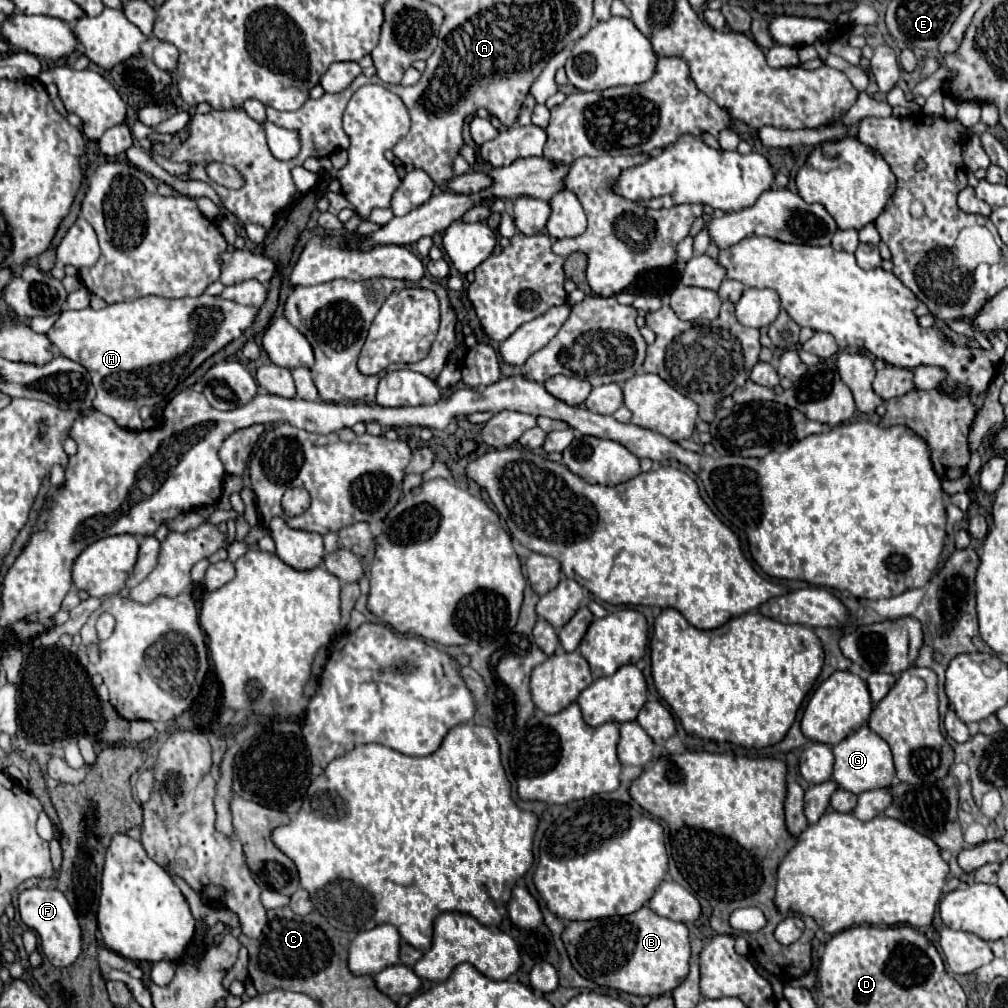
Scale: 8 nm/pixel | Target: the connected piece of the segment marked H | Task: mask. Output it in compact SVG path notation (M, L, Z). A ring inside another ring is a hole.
M144 296L134 302L112 304L102 310L66 310L58 316L54 326L48 330L48 340L60 350L62 356L82 364L96 388L94 408L120 424L126 430L144 430L138 410L142 406L156 406L162 402L182 380L186 380L206 358L222 350L234 338L240 338L242 332L252 324L256 308L240 306L236 302L222 300L220 296L198 296L198 298L180 298L170 300L162 296Z

